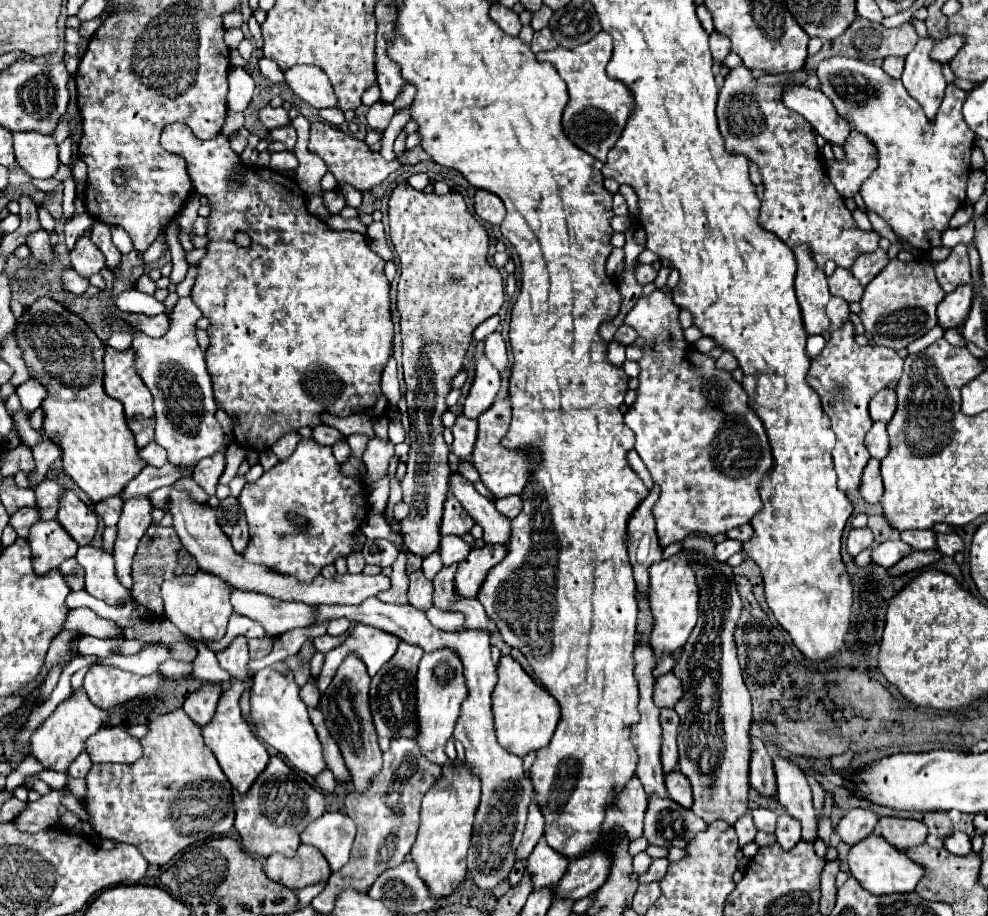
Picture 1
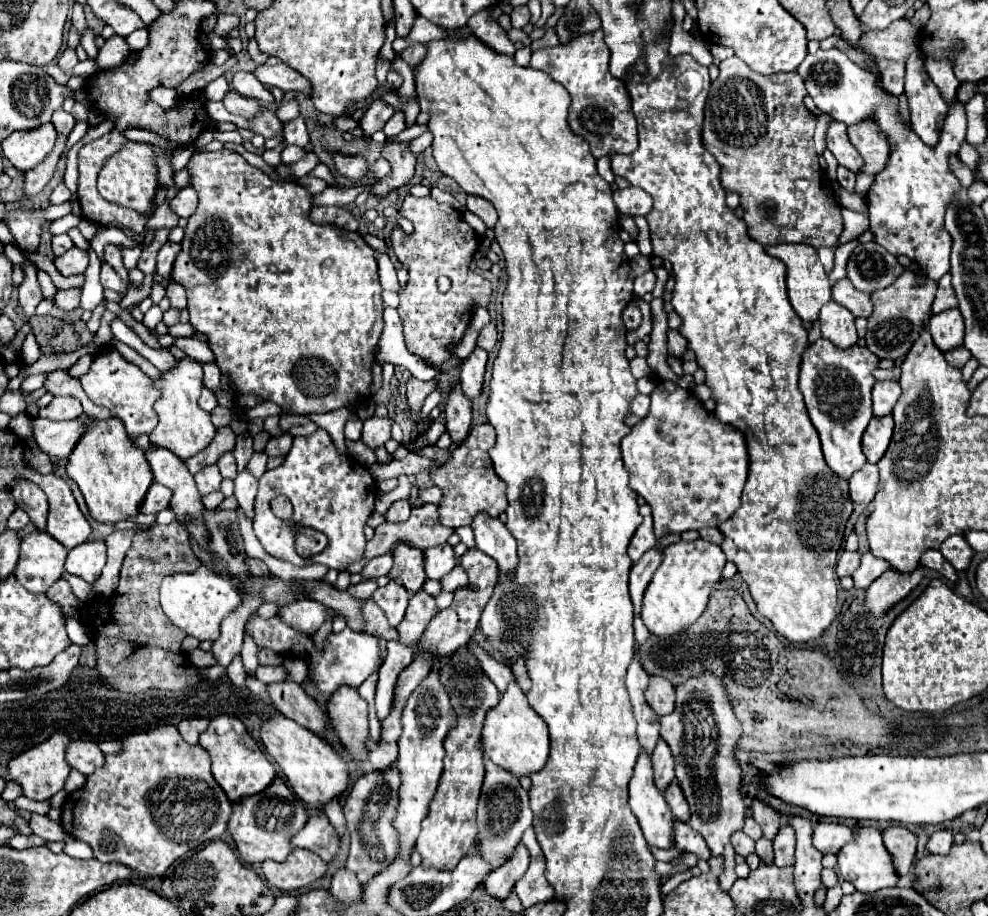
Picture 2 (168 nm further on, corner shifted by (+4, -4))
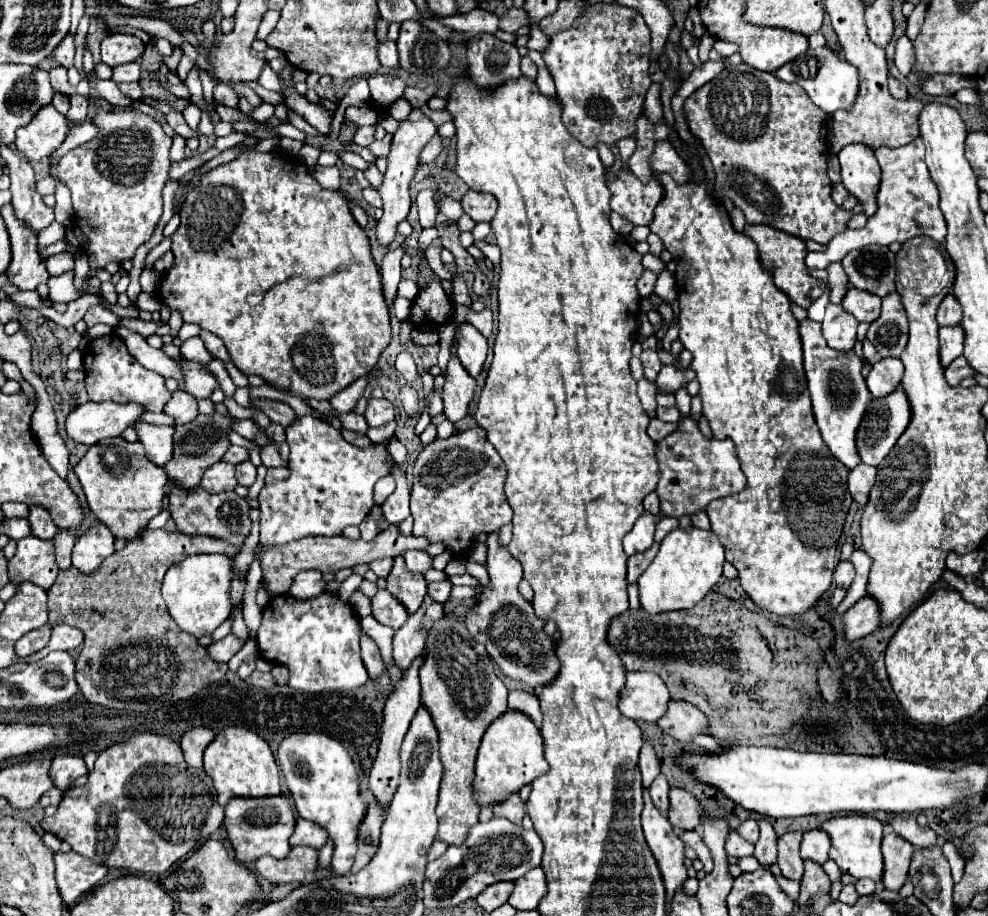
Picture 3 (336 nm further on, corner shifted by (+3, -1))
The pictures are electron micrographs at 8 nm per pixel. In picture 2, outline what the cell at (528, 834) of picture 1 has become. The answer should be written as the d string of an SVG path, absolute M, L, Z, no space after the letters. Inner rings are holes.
M519 844L515 854L501 868L491 872L491 876L485 880L485 892L495 900L505 900L511 894L511 888L515 886L519 876L527 872L527 866L529 866L529 852L523 844Z

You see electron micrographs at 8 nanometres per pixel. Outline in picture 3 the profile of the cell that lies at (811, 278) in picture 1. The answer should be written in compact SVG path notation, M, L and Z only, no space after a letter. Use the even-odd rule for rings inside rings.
M752 225L752 227L746 227L744 231L758 245L760 261L764 261L766 267L772 267L776 287L782 289L790 297L792 303L808 309L824 293L824 287L826 287L824 281L820 281L820 279L816 279L808 273L808 267L804 263L804 257L808 253L808 249L806 249L806 243L802 239L792 237L788 233L780 233L778 229L772 229L768 225Z

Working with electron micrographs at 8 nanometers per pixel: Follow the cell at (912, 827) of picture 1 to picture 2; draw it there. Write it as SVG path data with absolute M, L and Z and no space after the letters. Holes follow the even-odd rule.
M887 828L883 830L883 842L885 842L885 848L891 852L895 872L899 876L905 876L911 870L911 864L915 858L917 836L907 828Z

